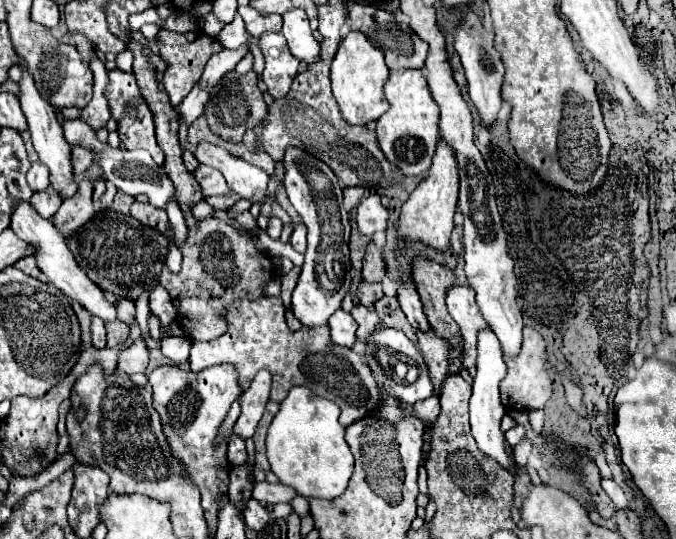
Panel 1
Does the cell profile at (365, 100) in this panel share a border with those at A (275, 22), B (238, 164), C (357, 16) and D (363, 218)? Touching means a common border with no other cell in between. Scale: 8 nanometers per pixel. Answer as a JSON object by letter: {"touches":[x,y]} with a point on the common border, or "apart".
{"A":"apart","B":"apart","C":{"touches":[374,46]},"D":"apart"}

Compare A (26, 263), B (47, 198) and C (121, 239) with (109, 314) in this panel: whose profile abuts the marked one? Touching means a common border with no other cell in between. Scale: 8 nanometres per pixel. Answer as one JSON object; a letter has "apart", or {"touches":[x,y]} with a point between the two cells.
{"A":{"touches":[42,271]},"B":{"touches":[38,212]},"C":{"touches":[82,268]}}

